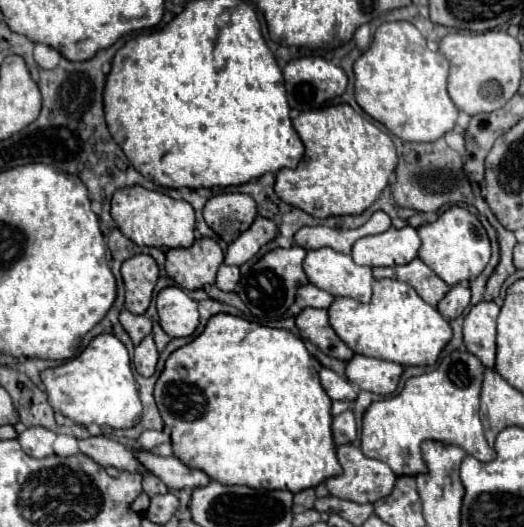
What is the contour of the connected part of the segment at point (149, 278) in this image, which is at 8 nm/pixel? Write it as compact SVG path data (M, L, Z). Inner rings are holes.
M135 255L127 259L121 267L121 275L125 281L125 307L131 313L145 313L153 287L159 279L159 267L151 255Z

